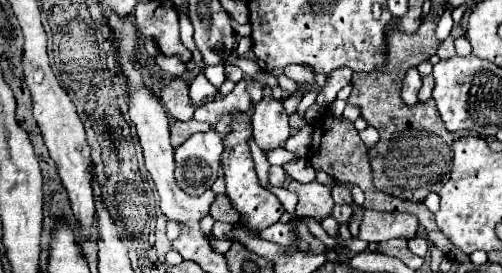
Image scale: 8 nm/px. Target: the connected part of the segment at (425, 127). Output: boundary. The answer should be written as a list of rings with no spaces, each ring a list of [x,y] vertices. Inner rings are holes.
[[[424,21],[416,33],[390,29],[388,55],[392,55],[392,63],[388,63],[384,71],[374,71],[372,75],[354,73],[354,89],[346,101],[348,105],[360,107],[360,117],[364,117],[368,125],[376,127],[380,133],[380,141],[372,149],[368,149],[368,159],[374,171],[374,185],[388,195],[396,195],[400,199],[410,201],[424,201],[428,193],[440,191],[440,187],[448,181],[448,173],[452,169],[450,143],[464,135],[460,131],[446,131],[444,121],[440,119],[440,113],[436,111],[432,99],[426,103],[416,103],[416,107],[404,107],[404,101],[400,99],[400,87],[406,71],[410,67],[418,67],[418,63],[428,59],[438,47],[434,29],[436,25],[432,21]],[[406,59],[412,59],[412,63]]]

